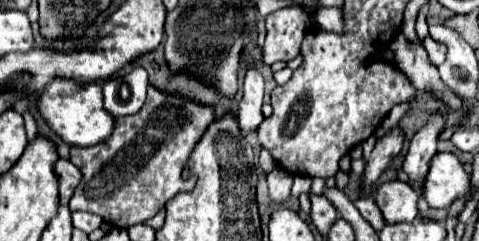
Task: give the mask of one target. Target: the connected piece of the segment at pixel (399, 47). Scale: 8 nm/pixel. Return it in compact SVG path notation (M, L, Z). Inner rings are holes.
M401 32L393 36L389 50L393 52L393 62L397 68L401 68L409 80L413 82L413 86L417 90L427 90L433 88L435 96L443 98L443 104L447 110L459 108L461 100L441 82L437 68L429 62L427 52L423 48L423 44L419 42L409 42Z

